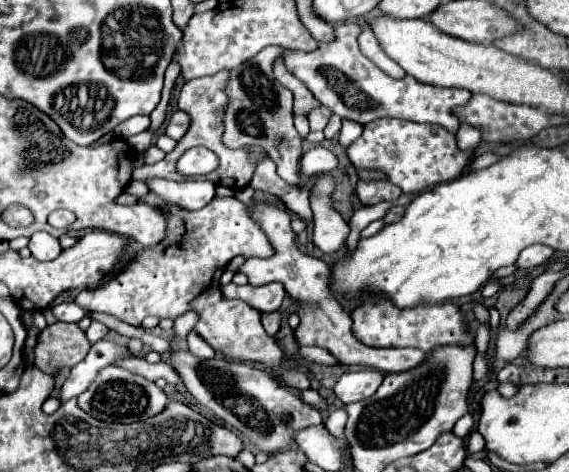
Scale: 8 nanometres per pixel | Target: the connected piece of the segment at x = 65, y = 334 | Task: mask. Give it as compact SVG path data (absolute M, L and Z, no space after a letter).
M76 323L48 325L36 341L34 365L44 373L56 377L64 367L80 363L90 349L90 341Z

